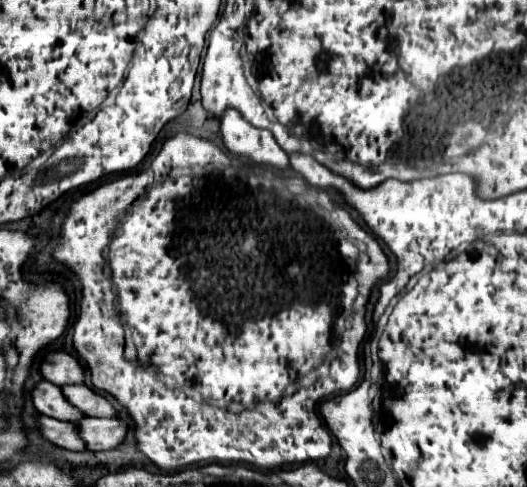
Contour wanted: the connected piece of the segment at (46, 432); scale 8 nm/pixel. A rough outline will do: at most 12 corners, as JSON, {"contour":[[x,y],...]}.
{"contour":[[37,416],[41,436],[65,450],[85,450],[77,424]]}

